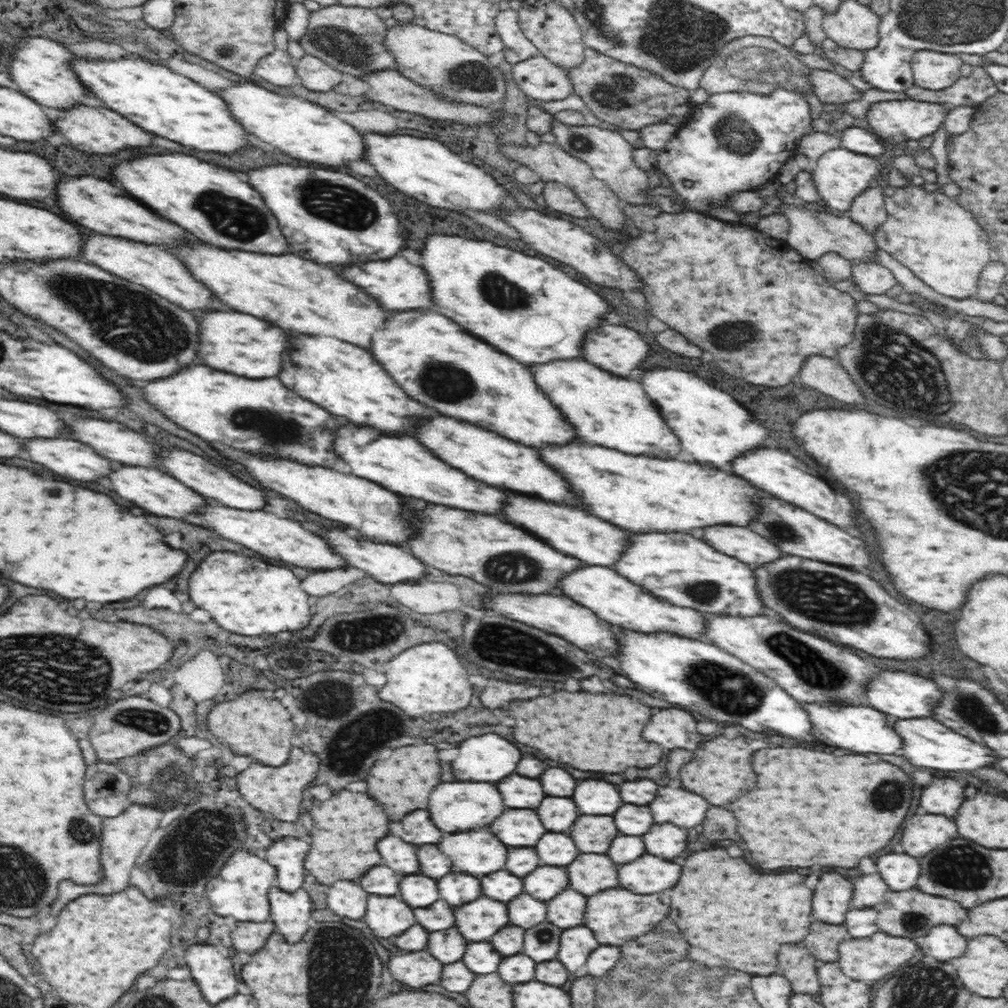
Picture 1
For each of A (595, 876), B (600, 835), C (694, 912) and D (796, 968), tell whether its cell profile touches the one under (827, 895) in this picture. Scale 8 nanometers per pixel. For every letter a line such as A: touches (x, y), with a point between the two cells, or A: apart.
A: apart
B: apart
C: touches (812, 904)
D: apart

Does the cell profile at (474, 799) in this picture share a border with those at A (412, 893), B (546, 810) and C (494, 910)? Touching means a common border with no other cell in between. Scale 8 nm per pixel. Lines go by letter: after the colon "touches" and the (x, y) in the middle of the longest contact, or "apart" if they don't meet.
A: apart
B: apart
C: apart

